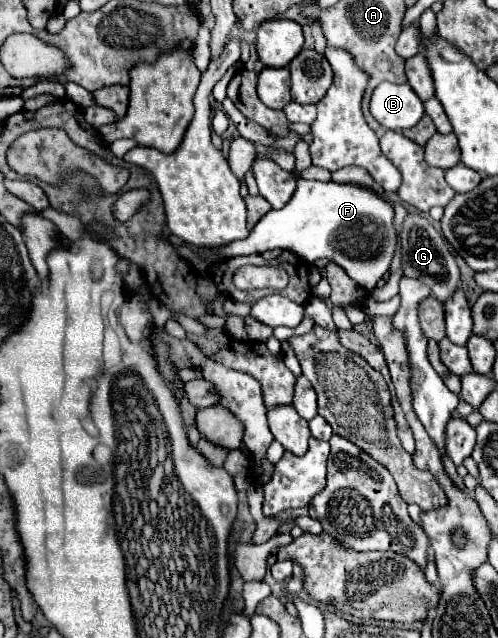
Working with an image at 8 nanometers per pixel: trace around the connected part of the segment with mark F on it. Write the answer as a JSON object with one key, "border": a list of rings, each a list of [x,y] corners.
{"border":[[[297,178],[295,194],[287,206],[265,214],[245,240],[225,244],[223,248],[213,248],[211,252],[217,258],[235,258],[263,254],[265,250],[273,248],[291,250],[309,264],[317,260],[331,260],[339,264],[363,290],[371,292],[393,260],[393,208],[385,200],[379,200],[375,192],[355,184]]]}

